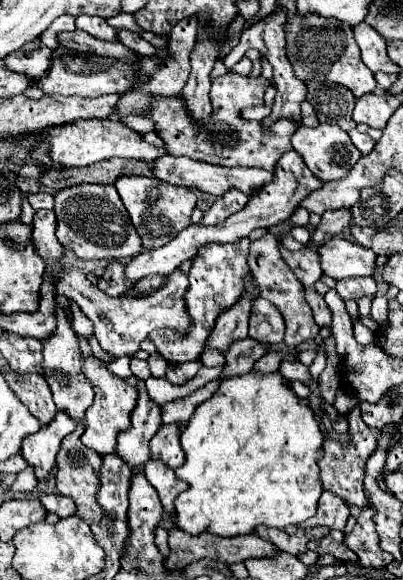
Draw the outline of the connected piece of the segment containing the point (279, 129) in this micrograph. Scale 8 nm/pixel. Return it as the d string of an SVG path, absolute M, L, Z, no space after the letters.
M231 71L225 73L223 77L213 79L211 93L209 93L213 103L213 119L211 119L213 123L207 129L197 127L191 121L179 97L155 99L155 111L151 111L151 115L147 117L155 121L157 133L165 141L165 149L171 155L183 155L195 161L207 161L223 167L259 167L259 169L273 171L279 157L293 149L291 135L295 133L295 125L291 125L287 119L279 119L279 123L273 123L269 129L263 129L259 121L247 123L245 119L239 119L239 111L243 107L263 105L263 93L267 85L269 83L263 77L251 79Z

